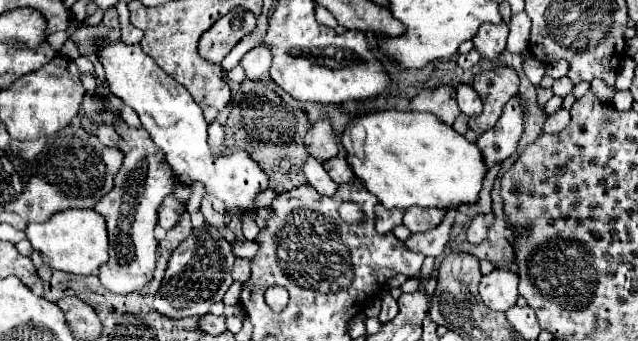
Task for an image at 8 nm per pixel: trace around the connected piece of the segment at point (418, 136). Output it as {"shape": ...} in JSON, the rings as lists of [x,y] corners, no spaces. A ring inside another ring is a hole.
{"shape":[[[388,111],[364,115],[364,127],[364,163],[354,155],[348,131],[342,135],[342,145],[348,151],[348,163],[354,175],[364,181],[368,191],[374,193],[386,209],[410,209],[416,205],[448,211],[478,203],[478,193],[488,173],[482,151],[450,125],[430,113]]]}

